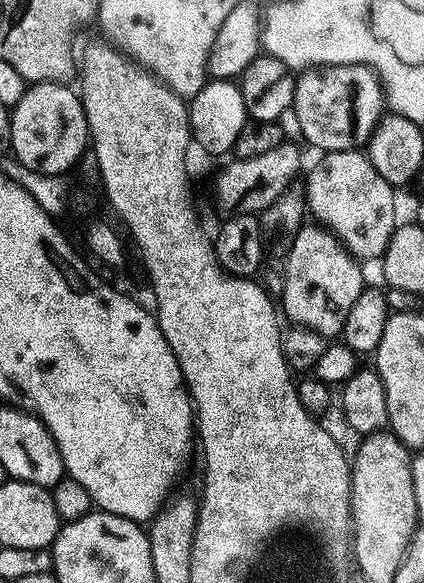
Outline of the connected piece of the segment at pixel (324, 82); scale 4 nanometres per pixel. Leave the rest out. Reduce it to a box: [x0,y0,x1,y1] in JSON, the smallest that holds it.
[292,66,386,152]

